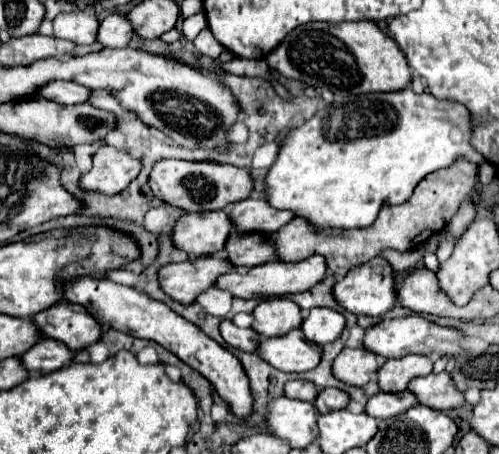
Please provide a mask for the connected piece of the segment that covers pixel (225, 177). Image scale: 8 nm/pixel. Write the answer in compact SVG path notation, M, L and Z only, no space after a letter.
M160 159L154 163L148 185L162 203L178 207L186 213L206 213L220 211L230 203L242 201L252 191L252 179L246 169L220 163L196 163L196 161L178 161L178 159Z

